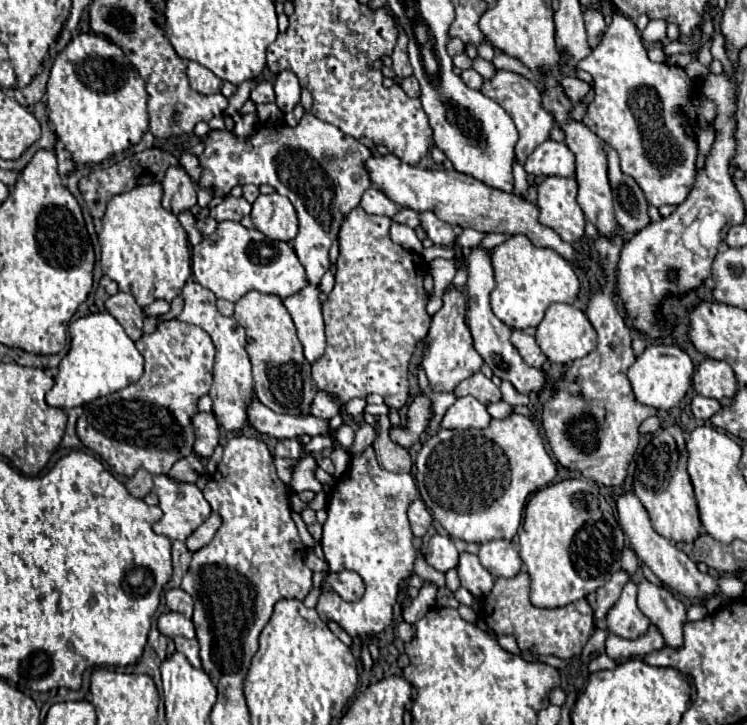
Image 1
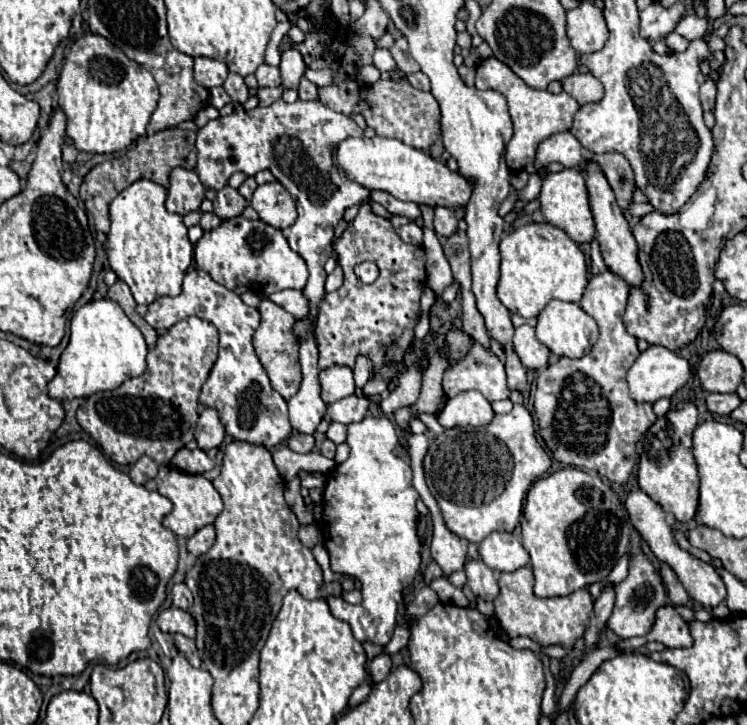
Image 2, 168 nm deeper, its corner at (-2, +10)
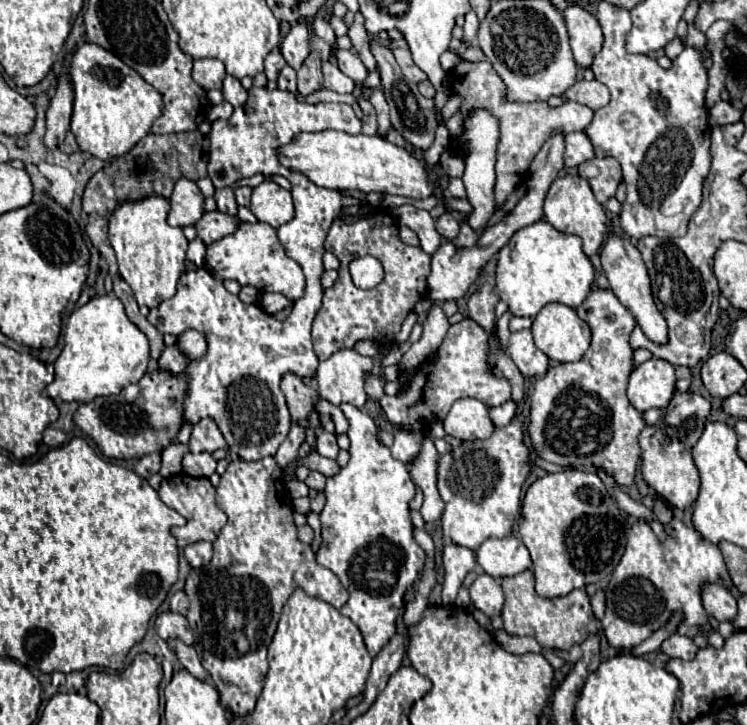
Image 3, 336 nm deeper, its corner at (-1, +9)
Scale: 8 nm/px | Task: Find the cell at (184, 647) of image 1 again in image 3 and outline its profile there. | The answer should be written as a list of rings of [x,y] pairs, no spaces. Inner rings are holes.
[[[175,641],[175,653],[177,653],[181,665],[183,665],[191,675],[195,675],[197,679],[209,679],[209,673],[203,669],[197,651],[195,651],[191,645],[185,645],[183,641]]]

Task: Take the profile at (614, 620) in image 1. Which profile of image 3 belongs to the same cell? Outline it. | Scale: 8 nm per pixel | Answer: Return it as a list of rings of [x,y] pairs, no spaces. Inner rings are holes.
[[[673,519],[669,527],[673,533],[667,531],[665,543],[657,541],[647,523],[635,523],[629,531],[625,553],[605,589],[607,609],[601,621],[609,645],[615,649],[627,649],[645,641],[653,631],[667,623],[673,611],[685,613],[679,633],[693,637],[699,627],[707,623],[707,613],[699,597],[701,585],[707,581],[731,585],[717,545],[707,543],[695,529],[677,519]],[[721,577],[725,577],[725,581],[721,581]]]

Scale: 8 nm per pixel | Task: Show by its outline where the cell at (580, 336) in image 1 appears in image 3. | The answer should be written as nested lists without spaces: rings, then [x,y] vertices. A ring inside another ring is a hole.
[[[549,303],[545,305],[539,315],[533,319],[533,339],[535,339],[535,345],[553,361],[561,361],[561,363],[567,363],[567,361],[579,361],[585,357],[589,345],[591,345],[591,329],[589,325],[579,319],[579,315],[575,313],[575,309],[563,305],[563,303]]]

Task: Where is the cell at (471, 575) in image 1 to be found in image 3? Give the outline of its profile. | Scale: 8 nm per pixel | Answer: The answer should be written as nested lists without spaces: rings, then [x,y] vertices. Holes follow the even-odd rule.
[[[479,573],[477,579],[473,581],[473,585],[469,587],[469,593],[471,593],[473,605],[479,611],[483,611],[485,615],[493,617],[493,615],[501,613],[505,597],[503,597],[503,591],[501,591],[501,583],[497,579],[493,579],[491,575]]]

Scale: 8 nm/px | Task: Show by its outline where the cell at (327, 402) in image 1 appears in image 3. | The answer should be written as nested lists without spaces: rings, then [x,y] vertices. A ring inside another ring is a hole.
[[[343,349],[317,367],[317,393],[333,405],[351,403],[363,407],[367,401],[363,389],[363,371],[373,369],[373,357],[363,357],[355,349]]]

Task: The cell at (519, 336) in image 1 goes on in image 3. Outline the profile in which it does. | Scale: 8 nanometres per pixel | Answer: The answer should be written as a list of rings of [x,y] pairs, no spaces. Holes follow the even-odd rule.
[[[531,329],[511,333],[507,353],[523,375],[535,377],[535,375],[545,375],[547,373],[549,357],[535,347]]]

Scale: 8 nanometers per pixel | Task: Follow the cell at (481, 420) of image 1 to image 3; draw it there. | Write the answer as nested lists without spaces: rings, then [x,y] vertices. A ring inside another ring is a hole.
[[[473,397],[455,401],[443,419],[443,427],[445,433],[455,439],[487,439],[495,429],[487,405]]]

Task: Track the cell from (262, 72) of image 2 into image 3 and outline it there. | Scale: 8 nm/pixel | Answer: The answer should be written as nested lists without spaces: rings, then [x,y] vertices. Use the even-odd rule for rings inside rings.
[[[269,53],[269,55],[265,57],[265,75],[267,75],[269,81],[277,81],[277,75],[279,75],[279,71],[281,71],[283,67],[285,67],[285,59],[283,59],[281,55]]]

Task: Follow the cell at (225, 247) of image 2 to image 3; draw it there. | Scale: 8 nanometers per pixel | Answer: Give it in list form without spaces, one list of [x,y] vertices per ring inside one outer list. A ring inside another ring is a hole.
[[[239,223],[237,231],[207,245],[205,267],[213,271],[217,281],[235,279],[239,285],[253,285],[261,291],[275,291],[291,301],[303,297],[305,277],[297,261],[289,259],[277,239],[277,231],[267,223]]]

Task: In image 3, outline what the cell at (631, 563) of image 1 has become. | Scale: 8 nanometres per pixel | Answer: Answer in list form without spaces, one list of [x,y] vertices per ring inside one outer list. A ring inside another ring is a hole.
[[[599,589],[593,597],[591,597],[591,607],[593,607],[593,615],[597,621],[603,619],[603,613],[605,613],[605,591]]]

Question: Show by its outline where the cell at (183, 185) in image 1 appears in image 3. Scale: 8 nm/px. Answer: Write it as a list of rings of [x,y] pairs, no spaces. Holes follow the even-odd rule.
[[[179,179],[175,183],[173,195],[171,195],[171,211],[169,211],[169,225],[173,227],[185,227],[195,225],[203,211],[203,193],[199,191],[197,183],[191,179]]]

